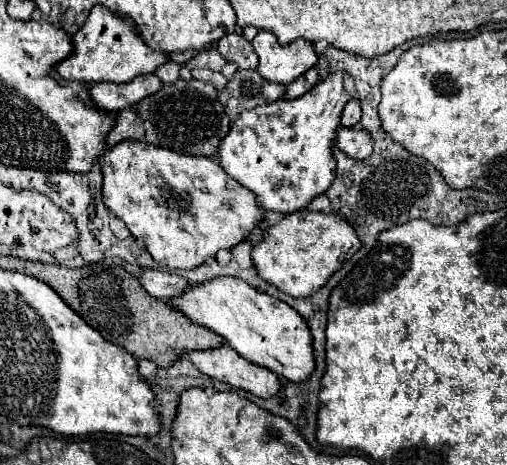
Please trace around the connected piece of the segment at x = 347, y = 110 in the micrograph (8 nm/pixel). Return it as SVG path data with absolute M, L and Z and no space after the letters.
M350 100L350 102L344 106L340 124L346 126L346 128L354 128L358 122L360 122L360 102L358 102L358 100Z

